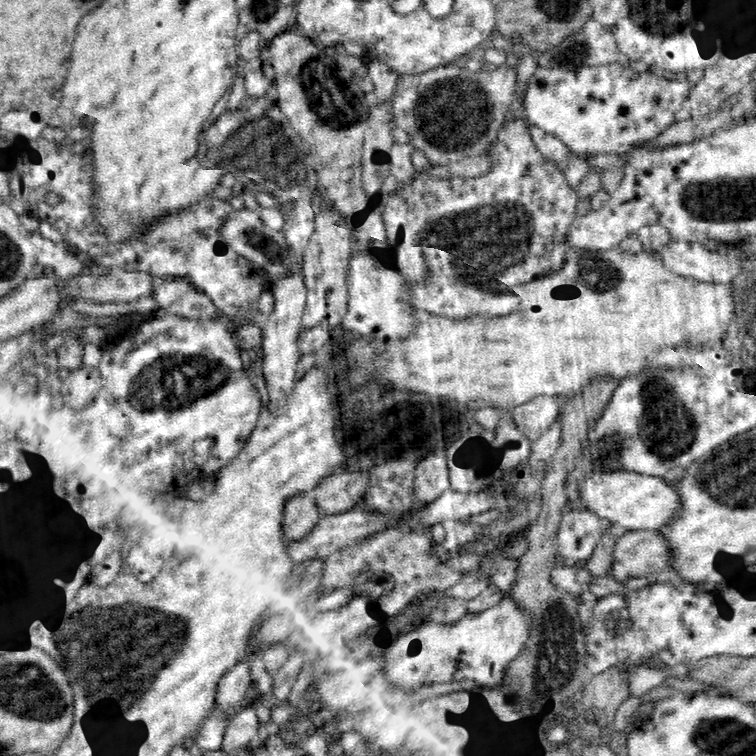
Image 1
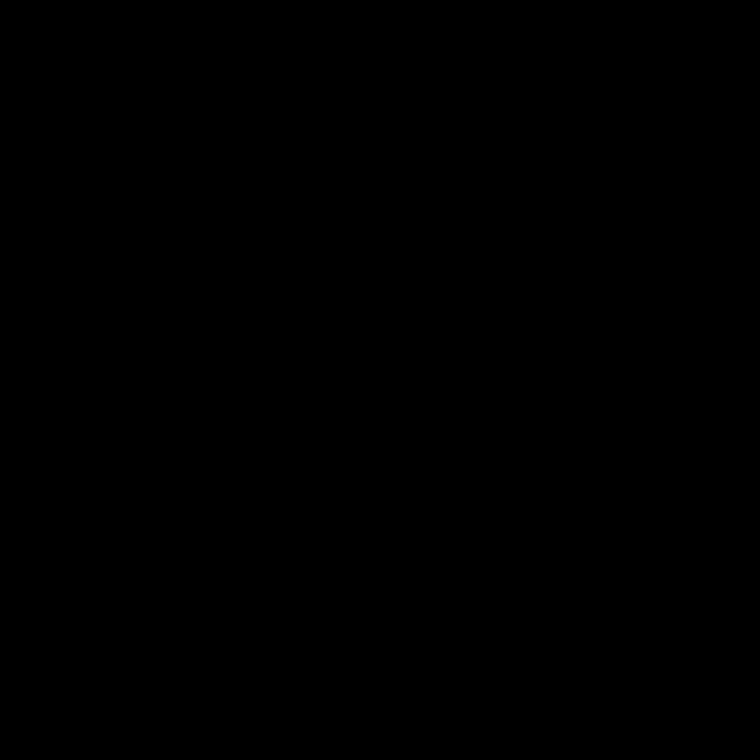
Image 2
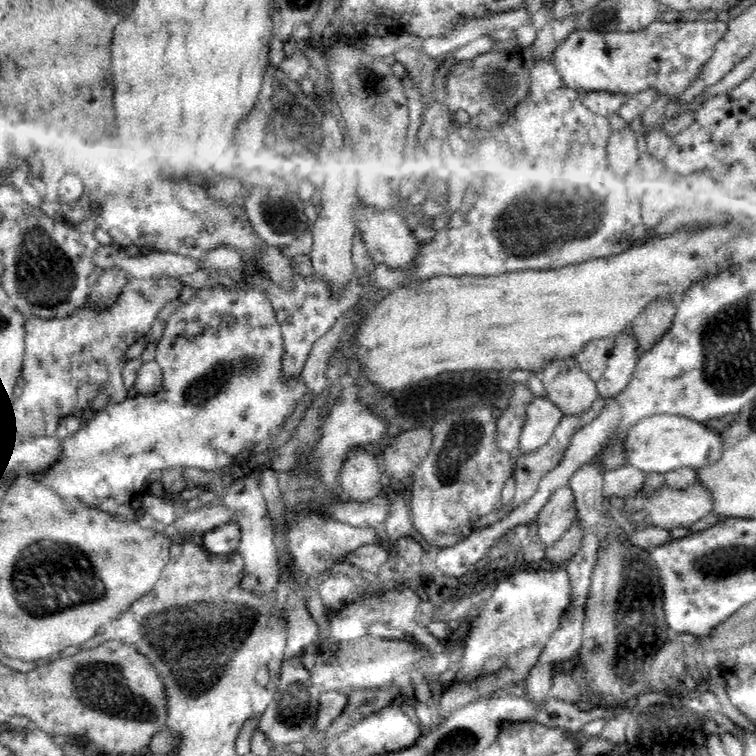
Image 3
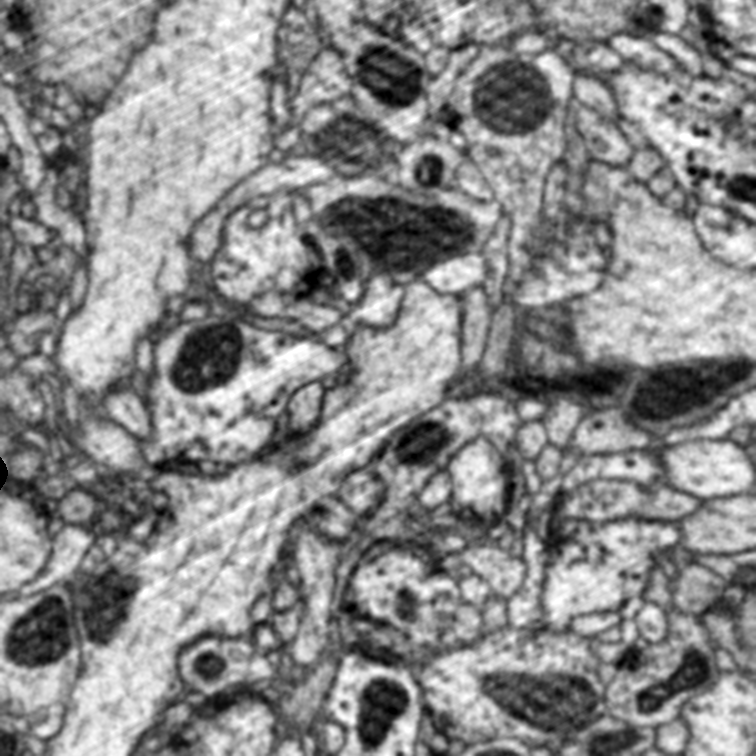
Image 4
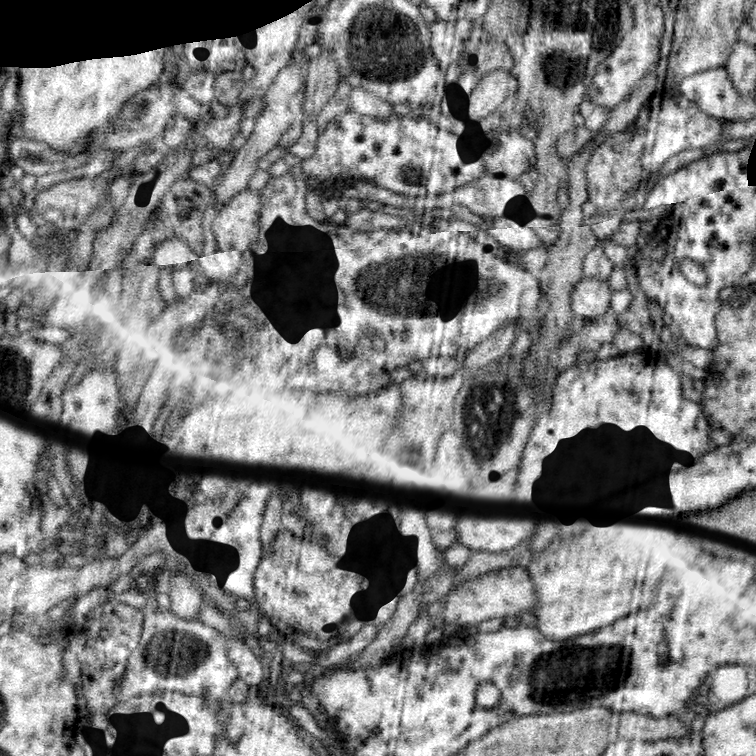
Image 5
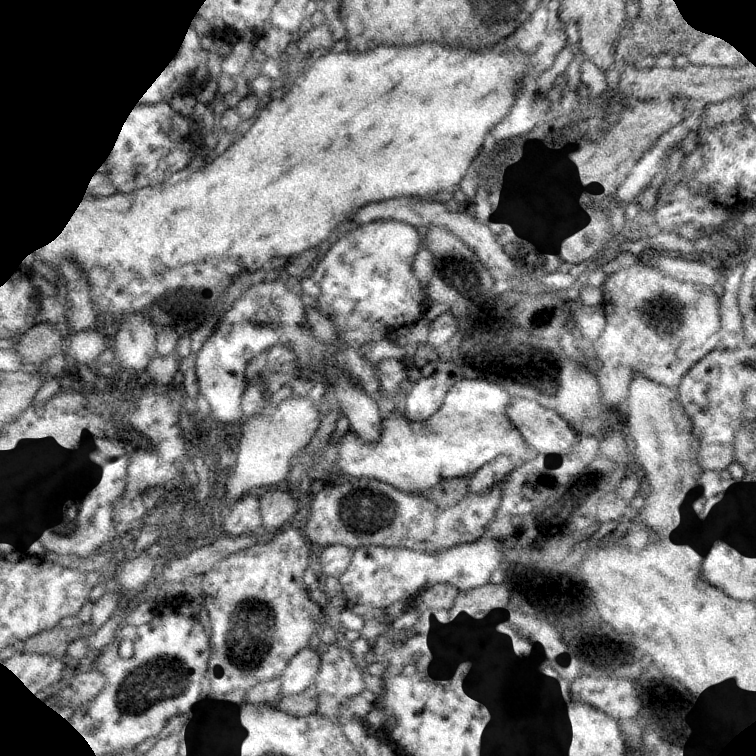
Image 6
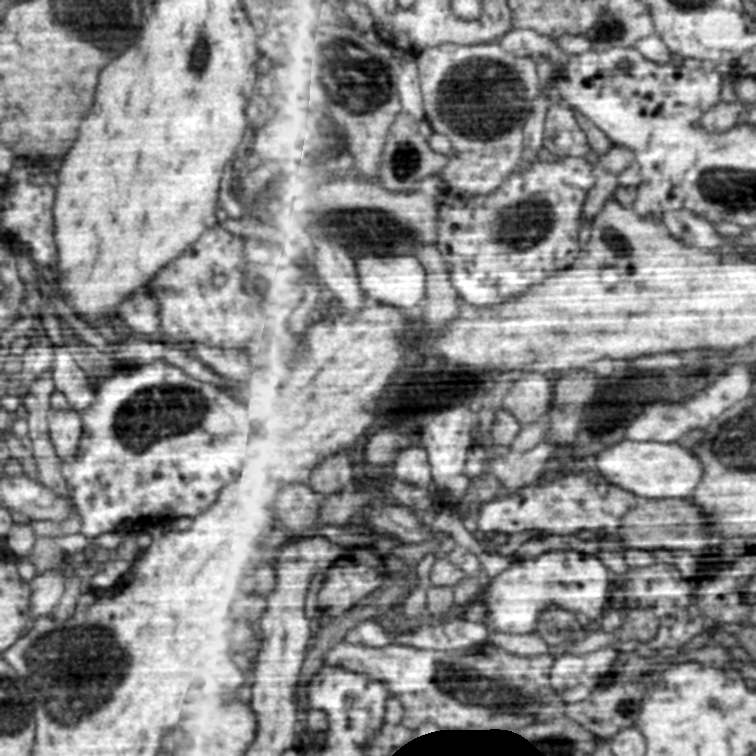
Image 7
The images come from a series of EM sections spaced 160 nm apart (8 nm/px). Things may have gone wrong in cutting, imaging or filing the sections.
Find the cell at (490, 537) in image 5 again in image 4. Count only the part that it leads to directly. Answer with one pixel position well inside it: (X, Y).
(717, 468)

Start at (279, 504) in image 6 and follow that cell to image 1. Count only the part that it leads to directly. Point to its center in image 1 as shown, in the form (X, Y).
(342, 492)

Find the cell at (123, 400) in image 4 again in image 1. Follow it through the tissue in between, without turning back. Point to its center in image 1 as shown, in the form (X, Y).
(80, 388)

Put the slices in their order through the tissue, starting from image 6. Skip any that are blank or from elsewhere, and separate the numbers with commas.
6, 4, 7, 1, 3, 5

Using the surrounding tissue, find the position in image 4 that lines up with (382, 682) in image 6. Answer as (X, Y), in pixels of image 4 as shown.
(544, 565)

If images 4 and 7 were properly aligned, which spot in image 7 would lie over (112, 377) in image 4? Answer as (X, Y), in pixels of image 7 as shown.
(68, 444)

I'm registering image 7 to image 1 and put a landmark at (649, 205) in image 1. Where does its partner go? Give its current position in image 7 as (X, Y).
(679, 186)

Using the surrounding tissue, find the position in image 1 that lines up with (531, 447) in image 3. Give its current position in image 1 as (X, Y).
(466, 483)

